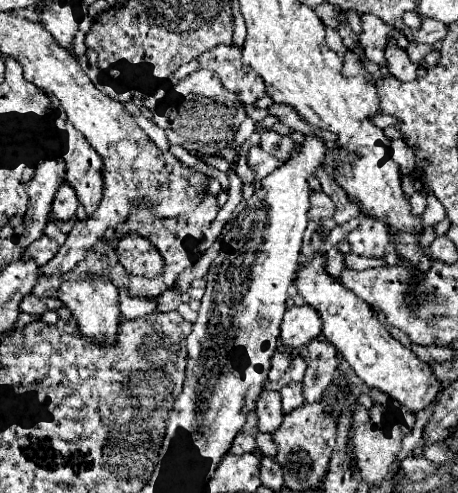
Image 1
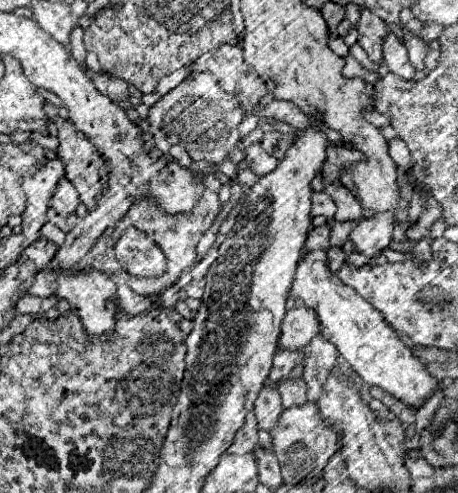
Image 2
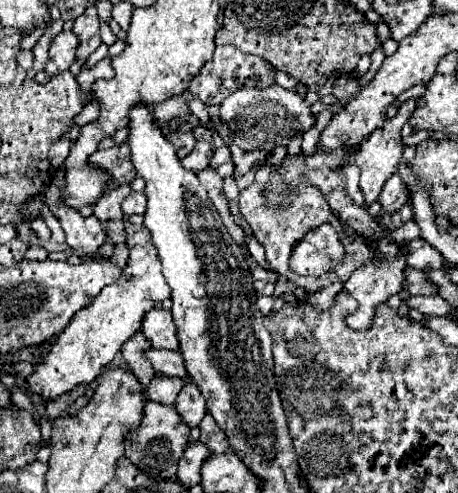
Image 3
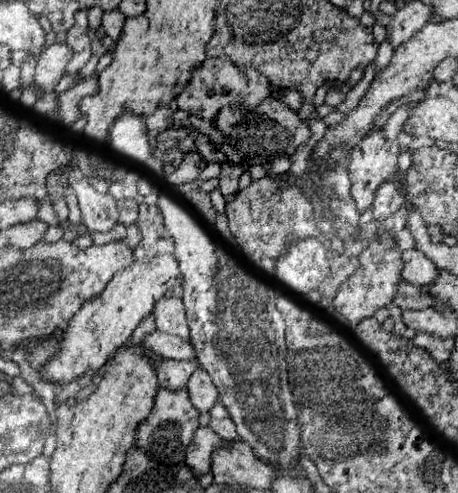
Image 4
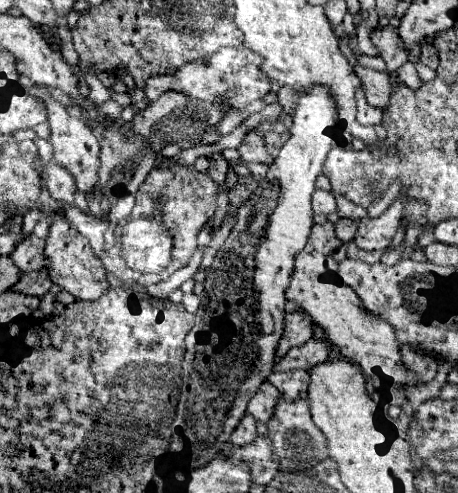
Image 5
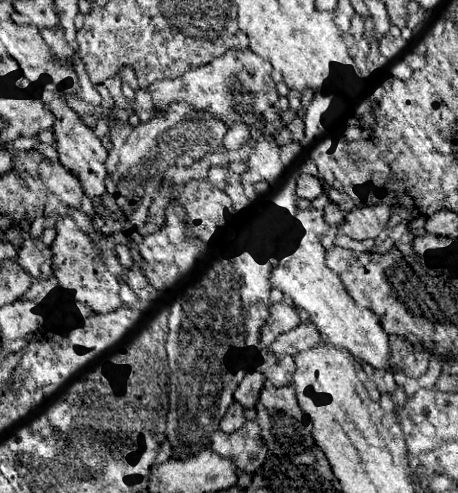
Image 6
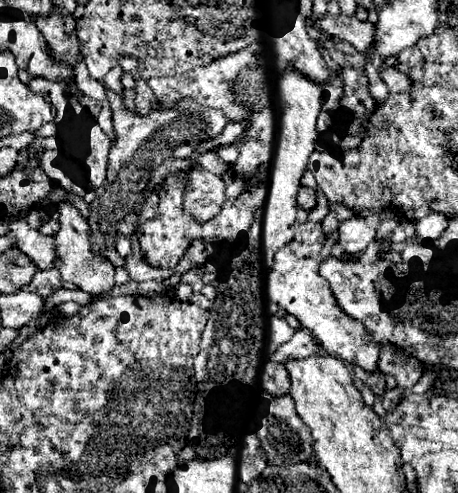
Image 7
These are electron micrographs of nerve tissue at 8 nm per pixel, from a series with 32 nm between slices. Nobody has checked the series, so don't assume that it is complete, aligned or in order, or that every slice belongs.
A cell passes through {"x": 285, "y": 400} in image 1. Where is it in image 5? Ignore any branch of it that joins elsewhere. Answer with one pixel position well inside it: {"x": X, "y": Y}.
{"x": 293, "y": 385}

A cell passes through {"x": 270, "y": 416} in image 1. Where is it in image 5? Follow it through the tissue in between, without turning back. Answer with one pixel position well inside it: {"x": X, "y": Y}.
{"x": 263, "y": 405}

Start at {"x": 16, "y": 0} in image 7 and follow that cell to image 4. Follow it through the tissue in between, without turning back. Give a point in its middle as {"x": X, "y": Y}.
{"x": 411, "y": 16}

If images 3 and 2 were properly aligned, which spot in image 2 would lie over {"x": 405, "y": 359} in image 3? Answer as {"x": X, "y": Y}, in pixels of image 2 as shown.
{"x": 52, "y": 359}

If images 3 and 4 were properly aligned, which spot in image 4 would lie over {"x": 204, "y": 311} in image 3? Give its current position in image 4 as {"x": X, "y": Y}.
{"x": 216, "y": 296}

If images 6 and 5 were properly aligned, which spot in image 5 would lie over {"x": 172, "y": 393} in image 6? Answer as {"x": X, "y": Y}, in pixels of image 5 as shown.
{"x": 182, "y": 403}

